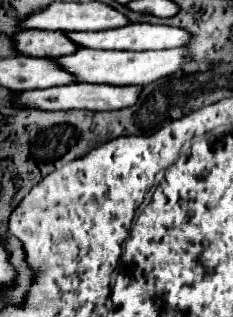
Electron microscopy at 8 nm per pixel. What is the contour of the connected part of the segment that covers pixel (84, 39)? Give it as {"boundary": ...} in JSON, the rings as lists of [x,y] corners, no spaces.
{"boundary":[[[127,24],[103,32],[65,32],[65,36],[81,46],[95,50],[167,50],[189,42],[189,32],[163,24]]]}

